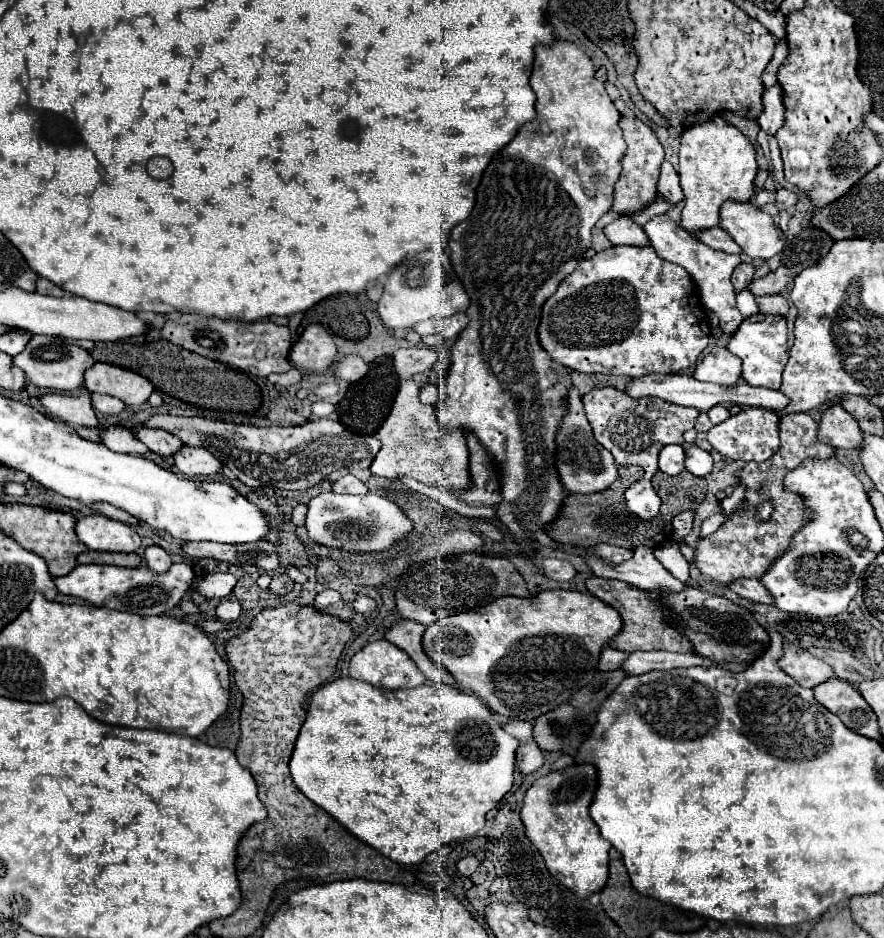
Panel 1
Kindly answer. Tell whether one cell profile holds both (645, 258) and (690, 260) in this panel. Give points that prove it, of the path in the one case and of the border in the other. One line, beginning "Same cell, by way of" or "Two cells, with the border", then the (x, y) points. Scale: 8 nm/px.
Two cells, with the border (650, 245), (655, 249), (657, 256), (669, 262), (680, 264), (689, 272), (698, 290), (702, 305), (709, 312)

